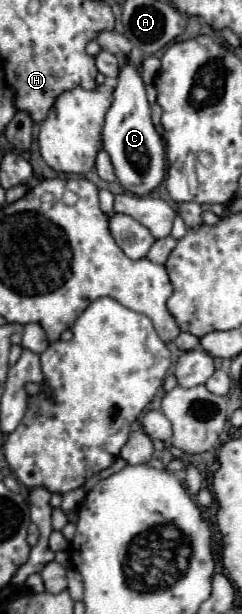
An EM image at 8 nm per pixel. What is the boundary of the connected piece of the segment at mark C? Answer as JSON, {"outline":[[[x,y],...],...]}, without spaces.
{"outline":[[[131,59],[125,61],[117,77],[113,103],[105,115],[103,143],[105,151],[111,157],[115,175],[127,193],[149,195],[155,187],[159,187],[159,183],[165,177],[165,147],[161,135],[153,127],[145,85],[141,81],[137,65]]]}

